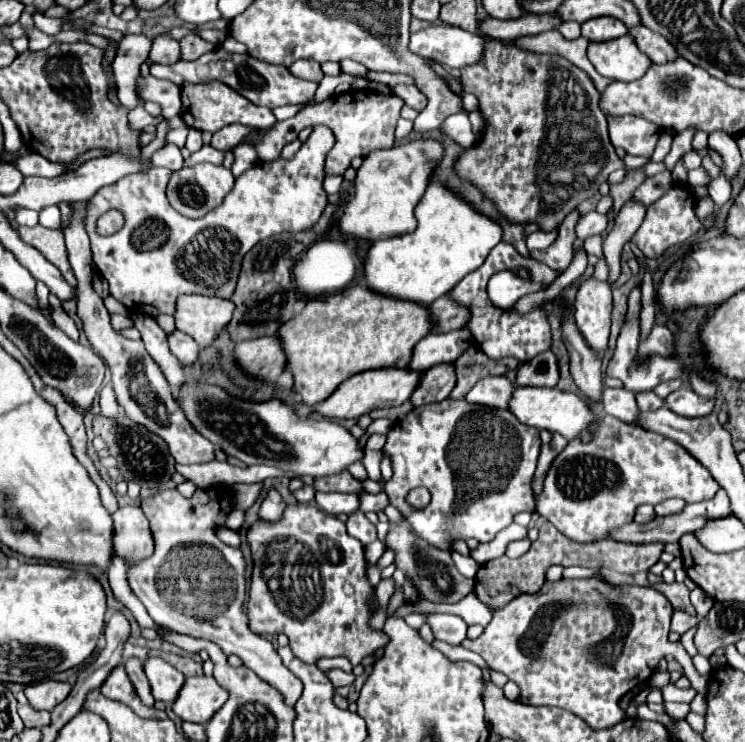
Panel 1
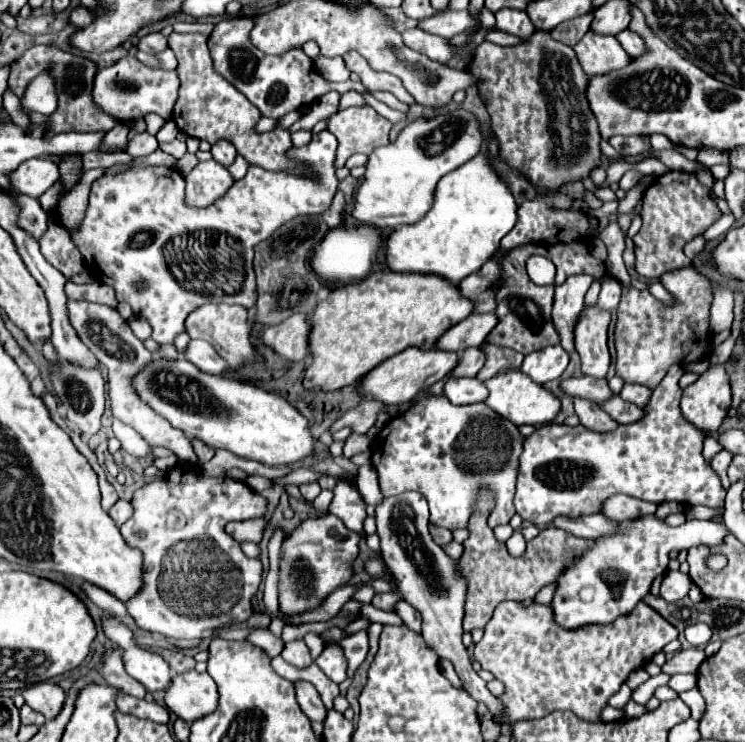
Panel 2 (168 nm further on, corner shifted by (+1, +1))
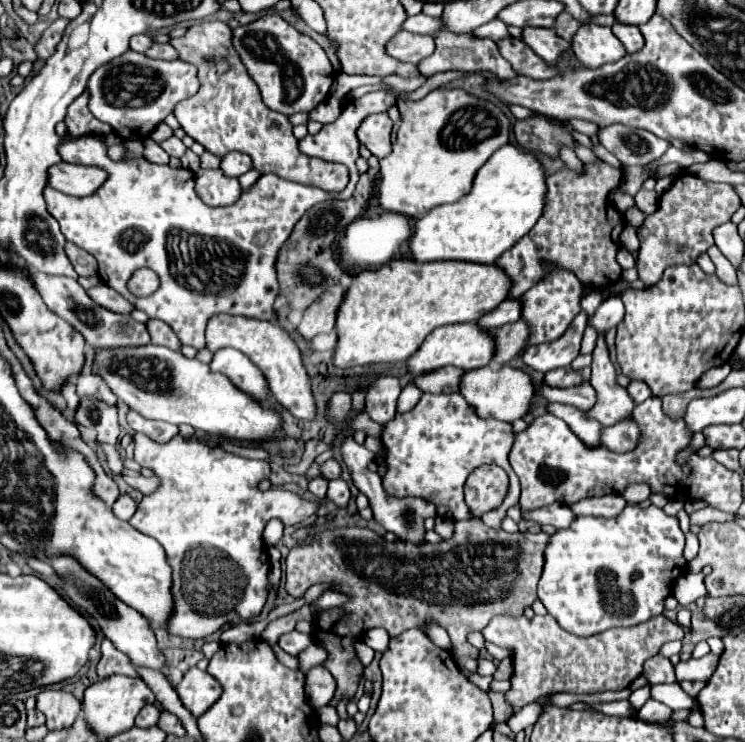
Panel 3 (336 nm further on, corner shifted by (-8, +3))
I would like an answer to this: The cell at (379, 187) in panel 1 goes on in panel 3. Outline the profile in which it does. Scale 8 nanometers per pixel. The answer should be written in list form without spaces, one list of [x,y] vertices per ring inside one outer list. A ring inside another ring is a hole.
[[[434,89],[420,101],[398,101],[398,111],[402,123],[396,143],[392,145],[390,155],[380,161],[380,205],[386,211],[402,213],[416,219],[420,219],[436,205],[456,203],[462,195],[468,195],[478,169],[492,157],[496,149],[508,143],[512,133],[510,119],[496,103],[474,97],[464,89]]]

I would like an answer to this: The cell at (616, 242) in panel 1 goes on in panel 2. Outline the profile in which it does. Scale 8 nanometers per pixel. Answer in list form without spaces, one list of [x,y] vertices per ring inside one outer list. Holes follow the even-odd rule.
[[[605,273],[603,281],[601,281],[601,293],[599,293],[597,305],[603,307],[603,309],[613,311],[619,305],[619,297],[621,297],[621,285],[619,285],[619,281],[611,273]]]

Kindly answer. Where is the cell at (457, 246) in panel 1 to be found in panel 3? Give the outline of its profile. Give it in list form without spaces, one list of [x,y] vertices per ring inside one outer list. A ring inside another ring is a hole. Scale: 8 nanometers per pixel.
[[[512,143],[500,147],[476,173],[472,191],[458,203],[434,207],[418,223],[410,239],[416,261],[470,261],[494,263],[518,239],[522,239],[542,217],[546,203],[546,171],[534,153],[522,151]]]

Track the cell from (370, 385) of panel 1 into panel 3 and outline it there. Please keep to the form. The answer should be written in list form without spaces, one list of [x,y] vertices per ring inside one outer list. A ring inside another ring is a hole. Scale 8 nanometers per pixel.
[[[478,323],[446,325],[446,327],[438,327],[434,333],[426,337],[422,347],[408,359],[408,369],[412,371],[412,377],[446,365],[468,371],[476,367],[486,367],[492,361],[492,357],[494,357],[494,333],[484,331]]]

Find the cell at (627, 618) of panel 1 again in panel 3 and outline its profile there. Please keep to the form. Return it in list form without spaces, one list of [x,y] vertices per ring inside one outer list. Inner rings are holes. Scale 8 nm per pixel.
[[[536,615],[532,621],[526,617],[494,617],[482,629],[482,635],[494,645],[510,647],[514,651],[514,673],[510,679],[512,689],[506,693],[506,699],[518,711],[538,697],[554,693],[594,693],[626,689],[636,677],[642,675],[644,661],[654,657],[666,641],[682,639],[684,629],[664,615],[658,615],[648,623],[640,623],[636,627],[610,629],[592,637],[576,637],[564,631],[550,615]]]

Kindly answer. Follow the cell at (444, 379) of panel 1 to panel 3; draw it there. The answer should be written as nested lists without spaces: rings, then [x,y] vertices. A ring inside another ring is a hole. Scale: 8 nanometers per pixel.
[[[516,321],[510,325],[502,325],[494,331],[496,337],[496,355],[494,355],[494,365],[502,367],[506,363],[510,363],[518,351],[522,351],[526,347],[526,335],[528,335],[528,327],[526,321]]]

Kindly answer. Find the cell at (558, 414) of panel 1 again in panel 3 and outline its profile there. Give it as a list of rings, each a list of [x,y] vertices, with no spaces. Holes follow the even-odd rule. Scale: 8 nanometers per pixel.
[[[502,365],[502,367],[482,367],[478,371],[466,371],[460,379],[460,395],[466,399],[466,403],[470,407],[474,407],[474,413],[482,419],[498,419],[498,421],[516,421],[522,419],[532,403],[534,397],[534,389],[532,389],[532,381],[530,375]]]

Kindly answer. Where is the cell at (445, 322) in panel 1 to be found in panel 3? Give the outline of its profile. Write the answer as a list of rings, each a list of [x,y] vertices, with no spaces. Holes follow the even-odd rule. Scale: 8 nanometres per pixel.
[[[604,161],[584,165],[584,173],[562,167],[550,175],[546,183],[548,195],[542,219],[538,219],[526,239],[520,239],[520,243],[510,247],[510,251],[506,251],[506,255],[502,255],[496,263],[512,279],[510,297],[520,297],[526,289],[534,287],[534,283],[546,275],[546,261],[550,261],[552,267],[574,271],[584,287],[610,287],[622,273],[616,253],[620,249],[620,233],[624,223],[618,209],[610,205],[608,195],[620,187],[622,169],[616,169]]]

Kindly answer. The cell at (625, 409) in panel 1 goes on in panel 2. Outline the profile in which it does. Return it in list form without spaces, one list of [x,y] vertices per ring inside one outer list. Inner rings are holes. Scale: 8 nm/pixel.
[[[583,375],[577,379],[567,379],[567,381],[563,381],[561,387],[573,397],[585,397],[595,403],[609,401],[609,397],[615,397],[615,393],[607,385],[607,379],[597,379],[597,377],[589,377],[589,375]]]

